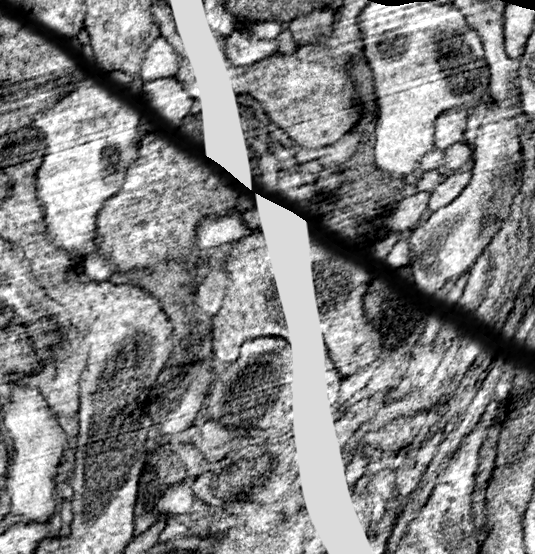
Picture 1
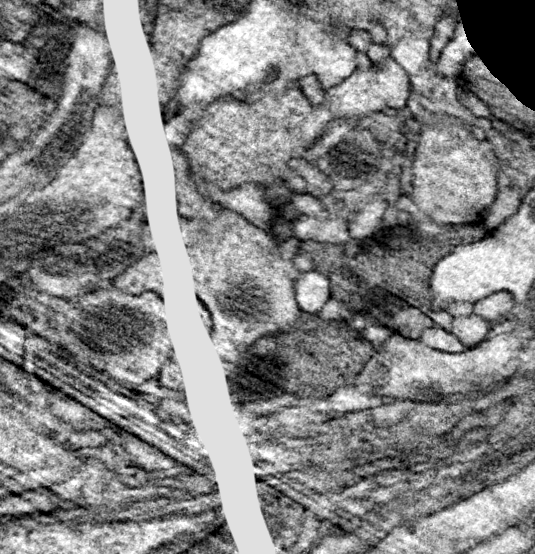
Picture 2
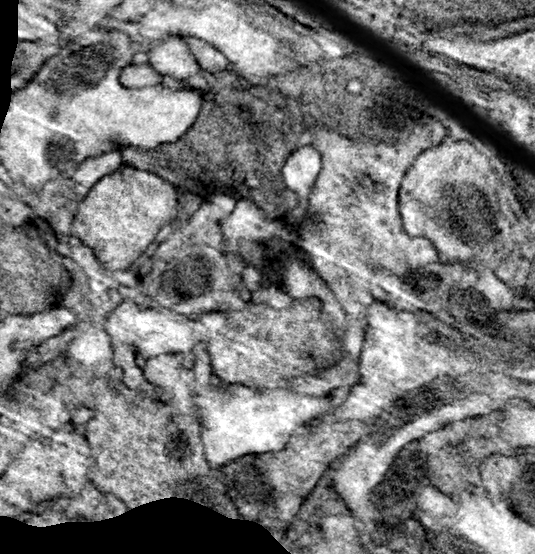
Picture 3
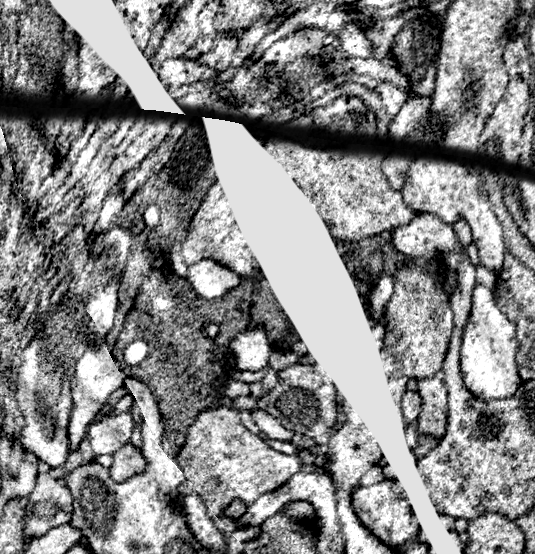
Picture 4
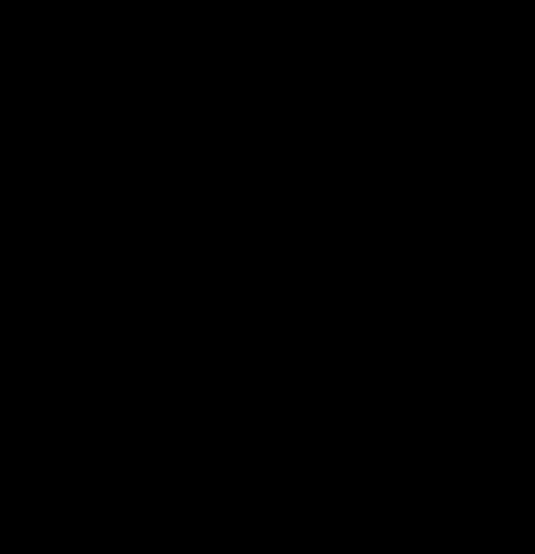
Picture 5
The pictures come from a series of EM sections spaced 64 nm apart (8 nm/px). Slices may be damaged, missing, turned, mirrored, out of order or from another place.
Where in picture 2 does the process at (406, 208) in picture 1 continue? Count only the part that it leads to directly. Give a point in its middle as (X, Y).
(409, 318)

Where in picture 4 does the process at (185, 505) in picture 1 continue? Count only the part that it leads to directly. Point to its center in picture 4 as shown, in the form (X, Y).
(355, 41)

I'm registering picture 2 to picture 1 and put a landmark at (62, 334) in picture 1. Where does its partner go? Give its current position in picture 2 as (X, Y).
(65, 147)

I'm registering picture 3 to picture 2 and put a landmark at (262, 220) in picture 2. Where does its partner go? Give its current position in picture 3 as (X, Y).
(298, 255)

